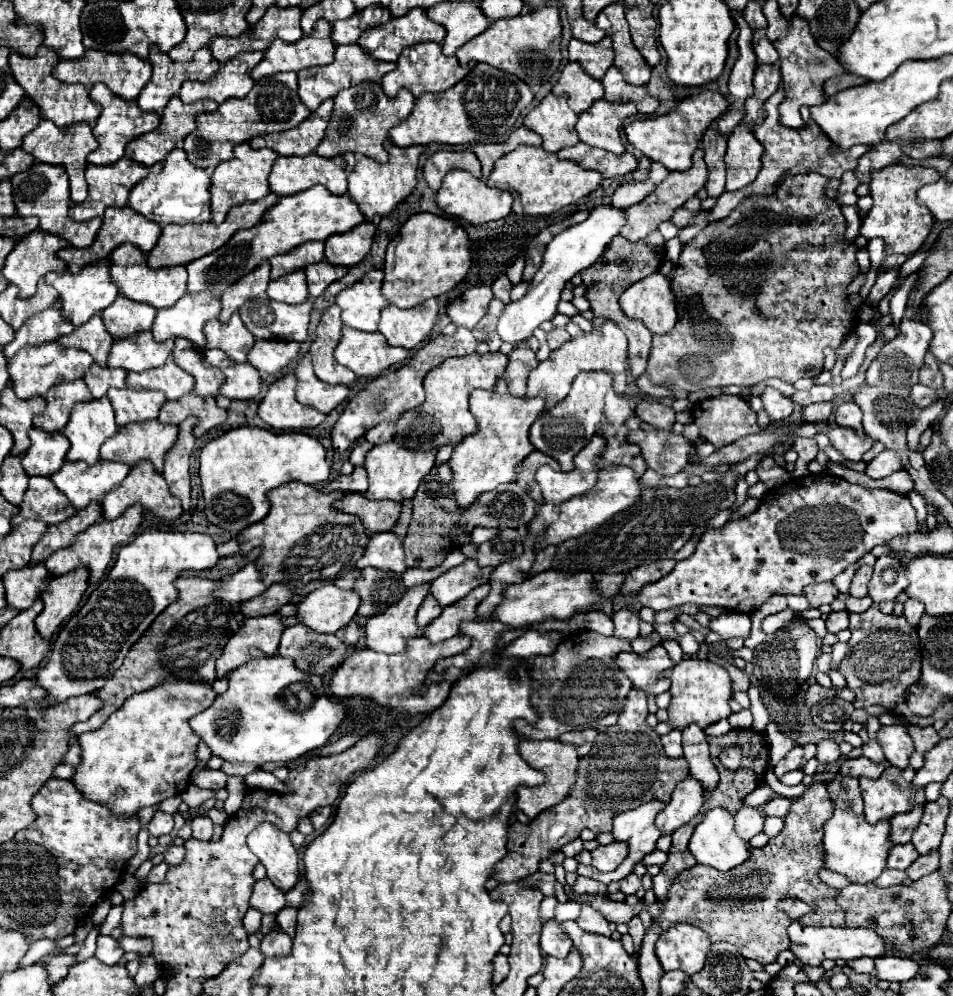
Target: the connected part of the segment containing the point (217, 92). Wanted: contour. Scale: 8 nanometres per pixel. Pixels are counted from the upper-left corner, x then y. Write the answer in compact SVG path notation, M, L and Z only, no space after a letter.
M246 52L244 56L236 56L236 60L222 64L216 76L208 82L184 82L178 94L180 100L192 104L208 98L222 104L228 98L244 98L254 86L250 70L262 60L262 56L262 52Z

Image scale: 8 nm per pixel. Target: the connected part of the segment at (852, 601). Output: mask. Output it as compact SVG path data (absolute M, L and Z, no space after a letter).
M850 596L846 600L846 606L848 606L850 612L864 612L864 610L870 608L870 604L872 604L872 598L870 596L864 596L864 598L852 598Z

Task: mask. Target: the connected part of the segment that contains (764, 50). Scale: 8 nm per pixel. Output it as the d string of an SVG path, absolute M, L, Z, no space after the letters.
M764 28L754 32L752 46L754 46L754 52L756 52L756 62L758 64L776 64L778 62L778 52L772 46L772 42L766 38L766 30Z

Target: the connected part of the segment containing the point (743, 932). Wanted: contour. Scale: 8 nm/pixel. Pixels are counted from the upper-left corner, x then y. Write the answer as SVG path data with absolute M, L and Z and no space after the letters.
M812 784L800 798L792 802L784 828L778 836L770 838L764 848L752 848L752 856L738 868L720 872L716 868L700 866L682 872L678 882L668 890L668 902L664 910L656 904L650 906L652 918L660 920L666 930L674 924L692 924L702 928L712 942L734 944L744 958L752 958L760 964L776 962L782 950L790 950L788 926L790 916L778 908L778 902L792 896L814 908L812 914L802 916L802 926L846 926L844 910L836 904L836 888L830 888L818 878L818 870L824 868L822 826L832 816L832 800L826 784Z

